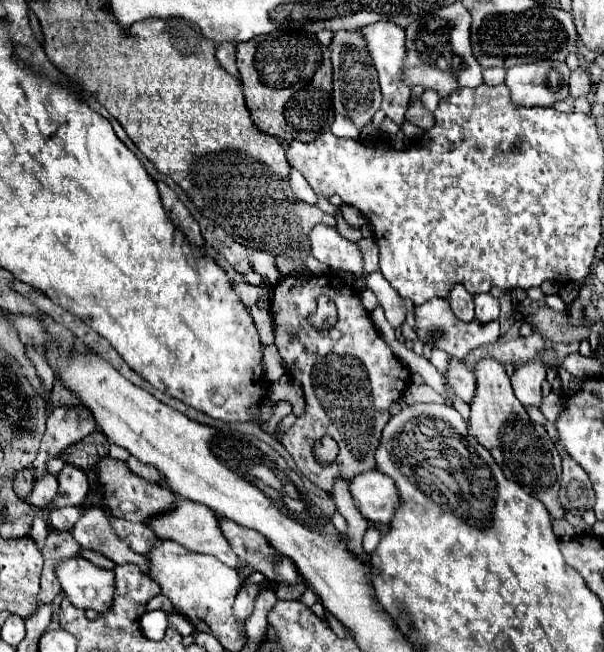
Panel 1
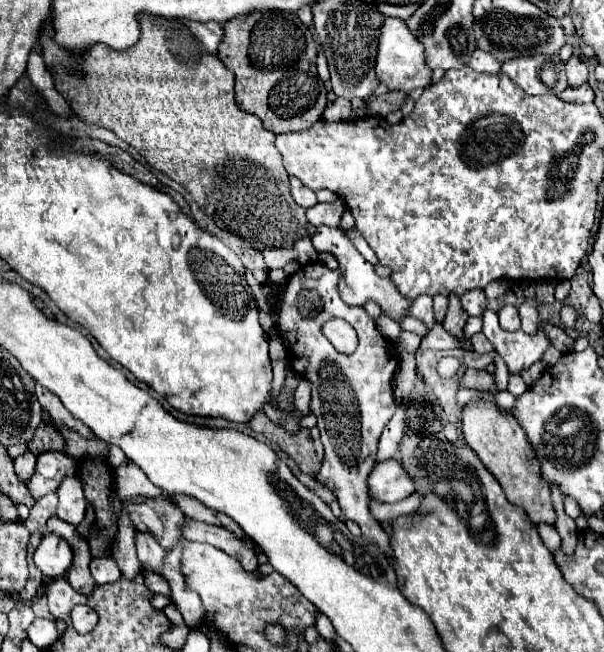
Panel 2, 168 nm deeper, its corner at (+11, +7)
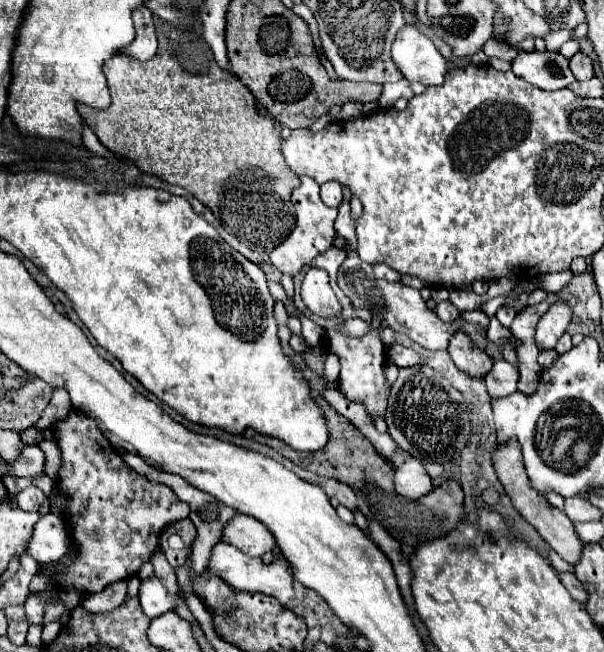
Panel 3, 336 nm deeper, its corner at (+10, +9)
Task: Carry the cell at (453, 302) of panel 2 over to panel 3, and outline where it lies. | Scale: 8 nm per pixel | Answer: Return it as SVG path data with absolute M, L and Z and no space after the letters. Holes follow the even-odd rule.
M457 332L451 338L451 344L449 344L447 352L451 354L451 360L455 362L455 366L461 372L469 374L471 378L481 378L491 370L493 360L485 352L477 350L475 344L465 338L463 332Z

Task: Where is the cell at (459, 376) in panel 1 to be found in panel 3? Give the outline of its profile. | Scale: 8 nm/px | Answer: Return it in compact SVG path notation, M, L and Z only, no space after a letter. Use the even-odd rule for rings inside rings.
M495 360L491 372L485 376L487 392L491 398L505 398L517 392L519 382L519 368L507 360Z

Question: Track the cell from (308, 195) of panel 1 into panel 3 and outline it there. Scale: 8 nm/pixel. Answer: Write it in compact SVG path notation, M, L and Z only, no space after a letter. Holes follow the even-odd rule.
M301 176L301 186L293 192L291 202L295 206L297 226L275 250L271 250L269 258L271 258L271 264L275 268L279 268L283 274L295 276L315 256L323 254L327 248L333 246L333 238L335 238L333 222L337 218L337 208L329 208L327 204L323 204L323 200L319 196L319 184L313 178L309 178L309 176Z

